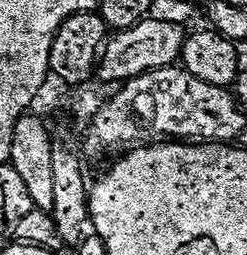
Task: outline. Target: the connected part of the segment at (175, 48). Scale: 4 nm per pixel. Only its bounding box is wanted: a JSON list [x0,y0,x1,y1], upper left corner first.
[95,16,186,82]

